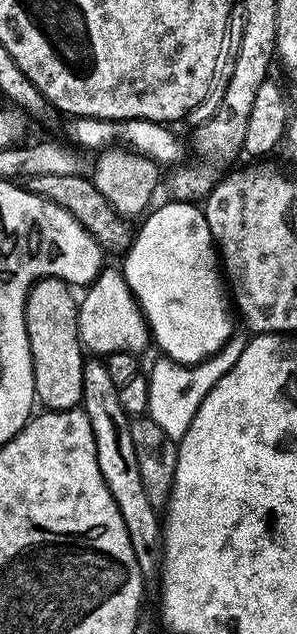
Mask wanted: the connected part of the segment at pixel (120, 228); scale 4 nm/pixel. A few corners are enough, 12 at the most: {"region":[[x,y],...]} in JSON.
{"region":[[21,175],[19,188],[63,206],[108,253],[135,232],[88,177]]}

